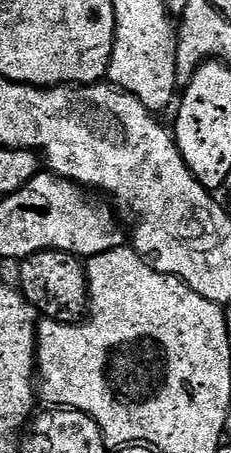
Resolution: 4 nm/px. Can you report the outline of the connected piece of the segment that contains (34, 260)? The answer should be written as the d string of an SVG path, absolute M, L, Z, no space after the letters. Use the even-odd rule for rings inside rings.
M47 249L44 253L34 253L18 262L18 288L24 299L35 308L36 314L48 321L58 321L61 325L82 322L89 313L89 294L87 292L87 266L72 253L62 253Z

